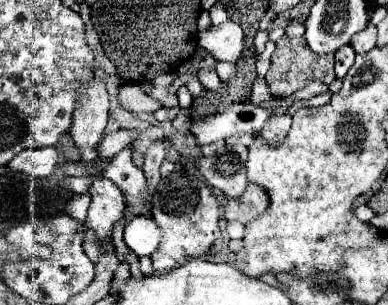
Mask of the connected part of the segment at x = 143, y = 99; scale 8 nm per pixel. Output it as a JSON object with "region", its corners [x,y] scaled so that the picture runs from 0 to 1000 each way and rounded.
{"region":[[[320,279],[304,305],[304,331],[320,357],[345,364],[345,370],[361,370],[361,364],[397,370],[397,364],[418,357],[418,338],[407,325],[392,325],[371,298],[361,298],[356,279]]]}

